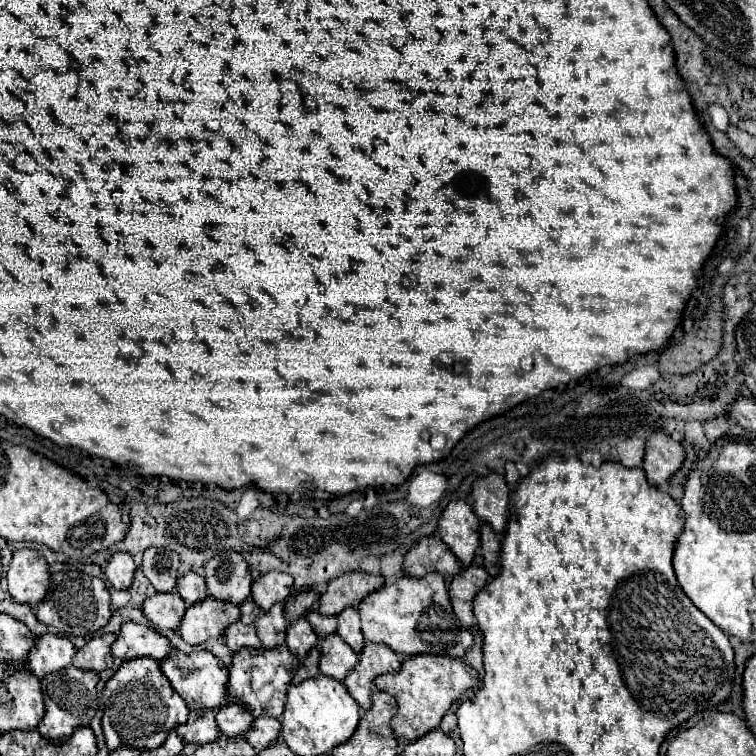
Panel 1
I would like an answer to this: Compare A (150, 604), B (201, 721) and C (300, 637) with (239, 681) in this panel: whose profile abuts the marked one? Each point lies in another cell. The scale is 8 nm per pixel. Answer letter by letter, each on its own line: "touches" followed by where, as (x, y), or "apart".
A: apart
B: apart
C: touches (291, 652)

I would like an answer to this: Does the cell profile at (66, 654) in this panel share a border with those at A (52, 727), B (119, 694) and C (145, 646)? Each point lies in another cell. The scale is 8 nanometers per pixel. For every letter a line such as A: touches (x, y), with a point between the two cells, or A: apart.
A: touches (56, 670)
B: apart
C: apart

